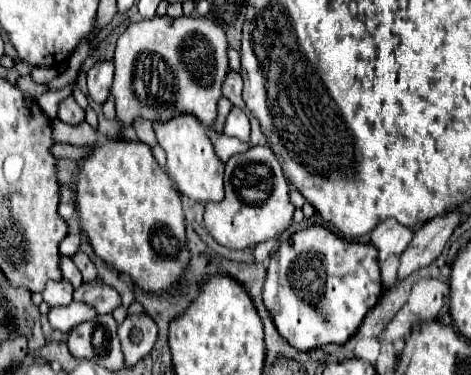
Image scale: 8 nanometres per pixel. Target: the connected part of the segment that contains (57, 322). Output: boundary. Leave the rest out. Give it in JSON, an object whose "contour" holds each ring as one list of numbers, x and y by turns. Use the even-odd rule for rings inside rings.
{"contour":[[72,301,66,307,54,307,48,313,48,321,52,325,52,329,68,333,72,327,90,321,96,317,96,311,92,307,84,307,84,303,76,303]]}

